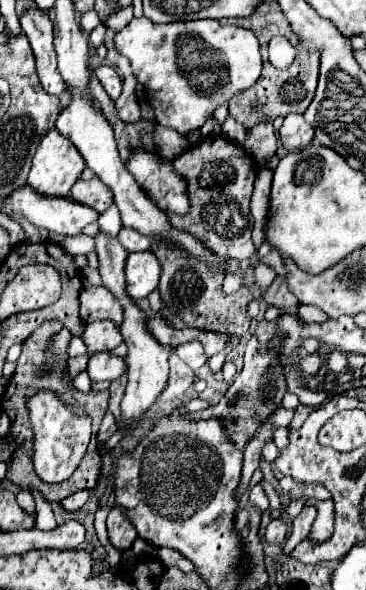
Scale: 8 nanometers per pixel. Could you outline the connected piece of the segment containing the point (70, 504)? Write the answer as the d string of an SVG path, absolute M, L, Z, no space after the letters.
M82 490L82 492L76 492L76 494L68 496L68 498L64 498L64 500L62 500L62 506L64 506L68 512L72 512L72 510L82 508L88 498L90 498L90 490Z

